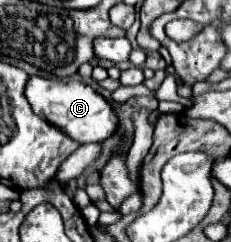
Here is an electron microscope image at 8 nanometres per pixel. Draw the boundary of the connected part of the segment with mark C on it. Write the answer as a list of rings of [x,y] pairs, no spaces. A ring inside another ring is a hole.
[[[31,76],[25,88],[25,96],[35,114],[45,116],[53,126],[61,128],[69,138],[79,144],[103,142],[119,130],[119,116],[109,100],[105,100],[99,92],[95,92],[85,82],[63,82],[63,80],[47,80],[39,76]]]

